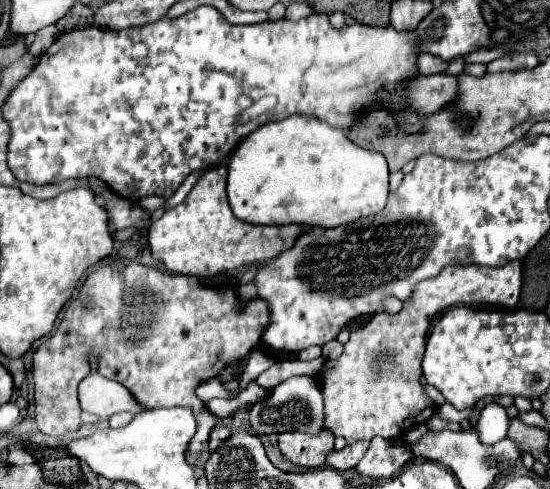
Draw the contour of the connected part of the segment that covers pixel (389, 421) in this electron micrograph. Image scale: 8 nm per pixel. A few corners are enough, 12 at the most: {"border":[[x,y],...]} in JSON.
{"border":[[521,262],[445,266],[319,372],[325,428],[393,440],[435,414],[429,320],[515,308]]}

